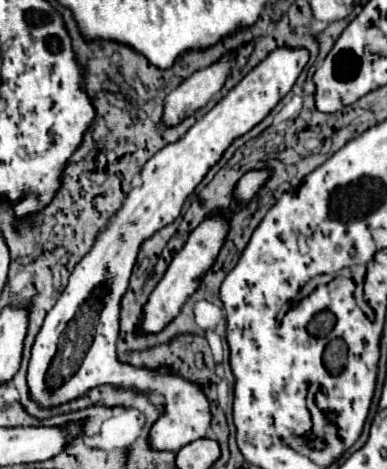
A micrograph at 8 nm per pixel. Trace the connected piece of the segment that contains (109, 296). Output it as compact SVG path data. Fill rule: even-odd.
M275 48L233 90L229 90L229 94L217 102L211 112L197 120L185 136L173 144L167 144L147 160L141 170L143 184L127 194L123 206L109 218L105 228L99 230L93 248L73 268L67 288L59 296L53 310L47 314L37 334L27 372L27 384L33 400L49 408L69 402L71 398L79 398L89 388L95 388L99 384L115 384L135 388L139 392L149 392L153 396L163 396L165 416L161 416L151 428L153 448L177 452L189 442L199 440L207 434L211 426L211 410L201 384L175 374L169 366L143 368L125 364L117 358L115 344L119 338L121 298L129 288L129 278L137 264L141 244L179 216L187 196L221 160L231 142L255 128L265 118L265 114L277 106L277 102L293 88L307 62L309 50L305 48ZM61 344L73 344L73 360L65 356L65 350L61 352Z

